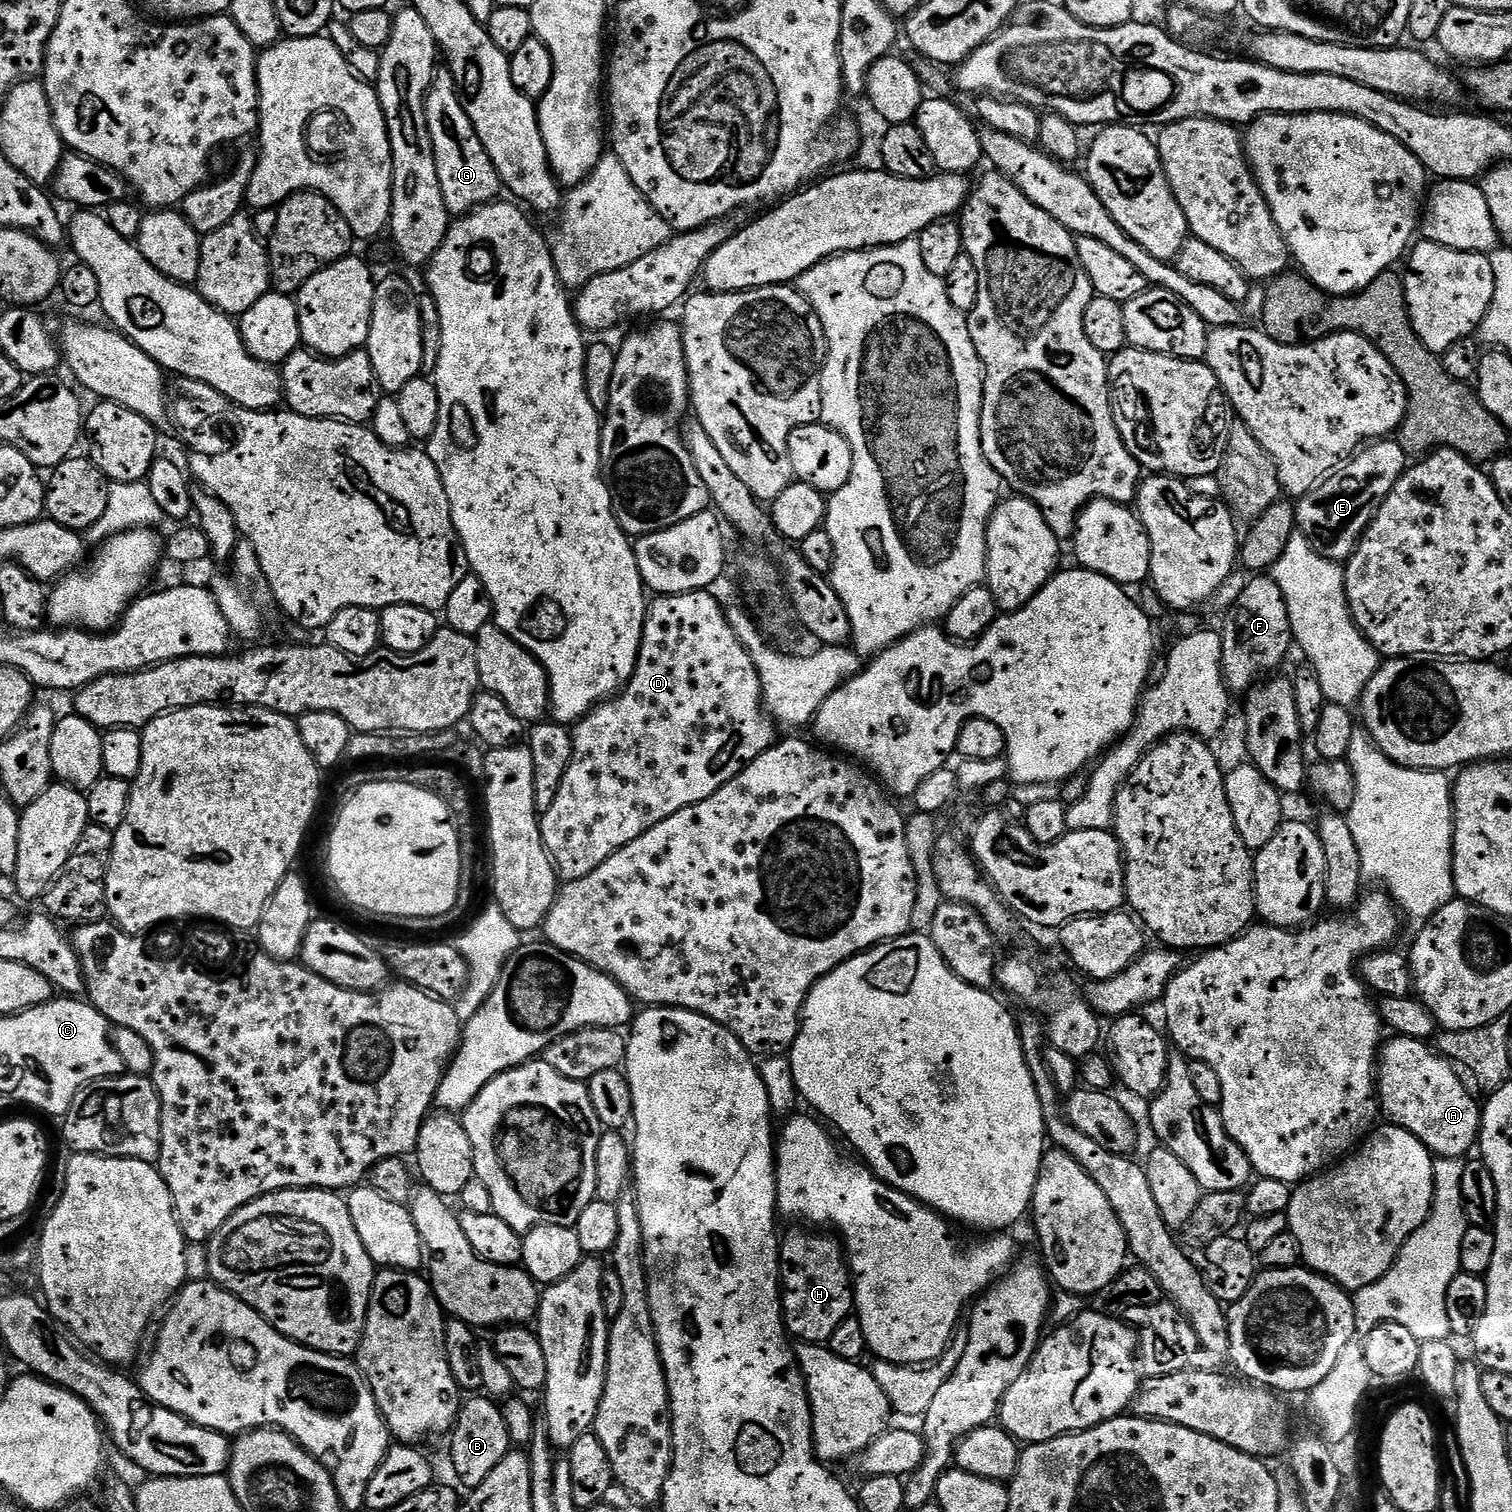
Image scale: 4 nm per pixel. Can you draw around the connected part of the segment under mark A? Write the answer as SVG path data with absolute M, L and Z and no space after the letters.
M1393 1035L1391 1039L1378 1053L1379 1111L1383 1115L1385 1112L1391 1123L1410 1130L1410 1134L1417 1136L1433 1157L1467 1157L1467 1152L1477 1147L1480 1138L1481 1101L1472 1097L1473 1089L1464 1085L1465 1077L1458 1071L1457 1065L1449 1057L1440 1055L1435 1047L1409 1036Z

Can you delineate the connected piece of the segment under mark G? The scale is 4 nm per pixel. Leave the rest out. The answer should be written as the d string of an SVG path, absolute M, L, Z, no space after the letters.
M451 70L437 71L428 88L428 97L424 99L426 106L426 122L430 130L430 142L434 146L434 162L438 166L438 182L442 186L442 198L446 198L446 206L453 217L460 218L465 214L493 203L502 192L500 175L494 170L494 162L490 162L490 154L486 154L486 146L482 146L482 138L474 130L474 122L470 122L470 114L466 114L464 101L460 95L460 87Z

